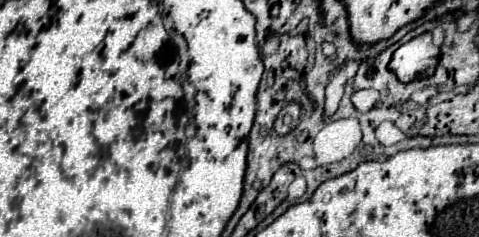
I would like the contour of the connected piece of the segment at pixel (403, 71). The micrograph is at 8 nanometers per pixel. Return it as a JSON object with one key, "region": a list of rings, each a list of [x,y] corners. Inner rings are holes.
{"region":[[[422,33],[394,51],[388,69],[398,81],[412,83],[420,77],[430,77],[438,65],[438,59],[440,47],[432,43],[432,33]]]}

